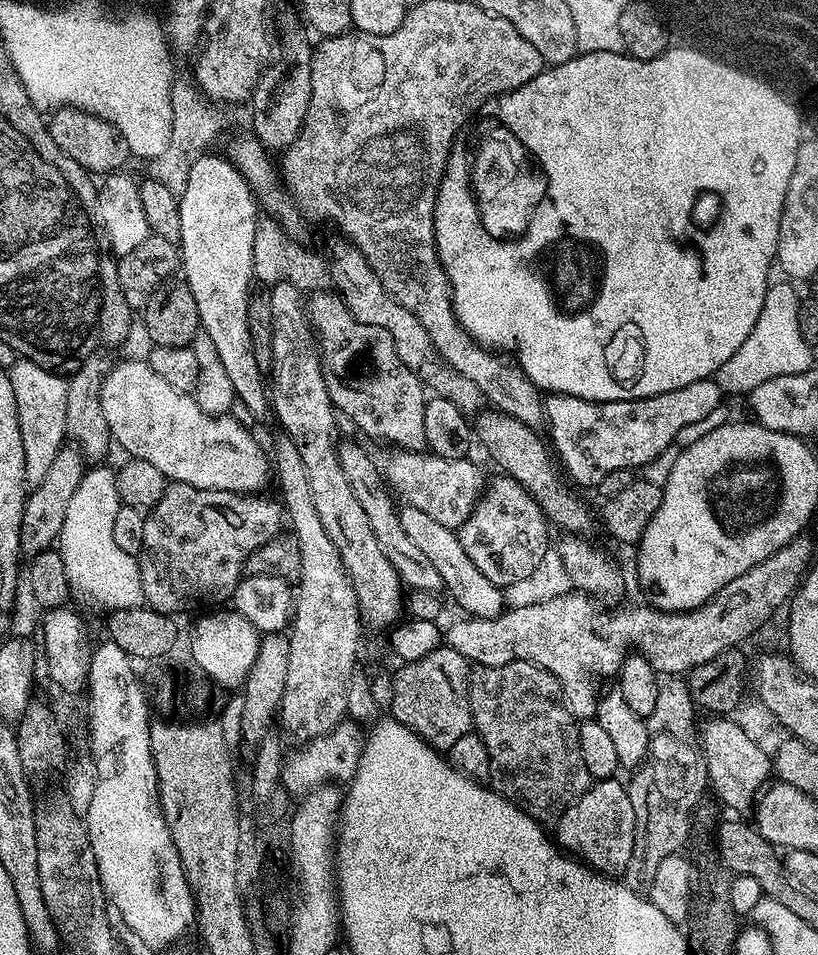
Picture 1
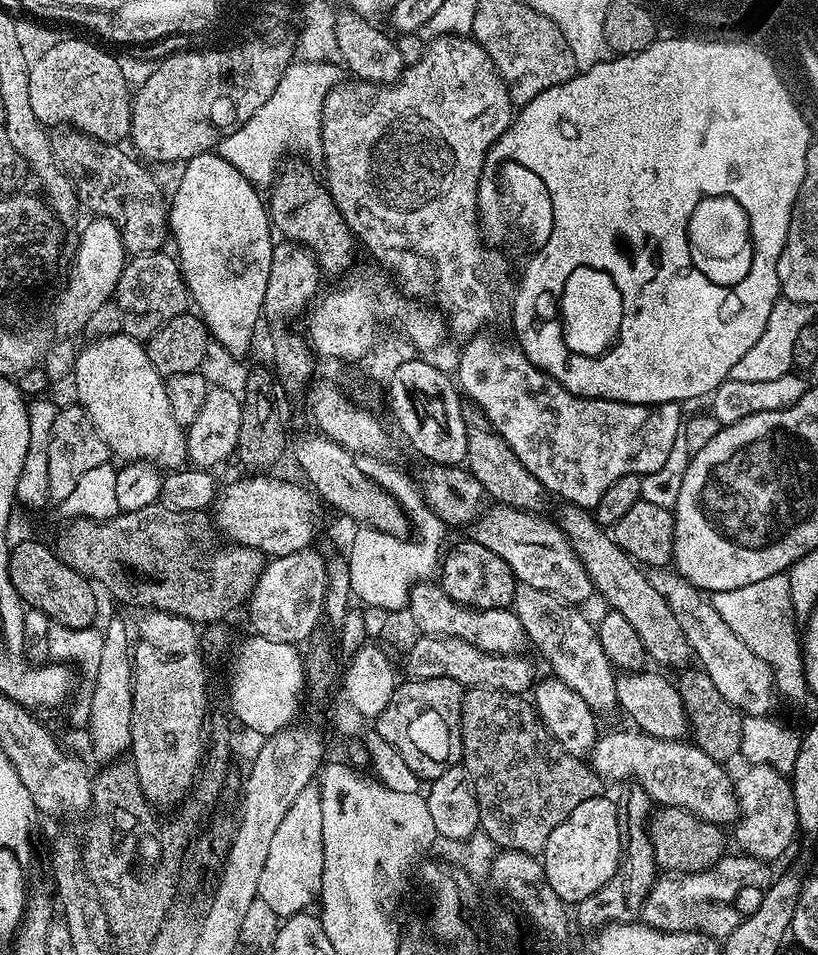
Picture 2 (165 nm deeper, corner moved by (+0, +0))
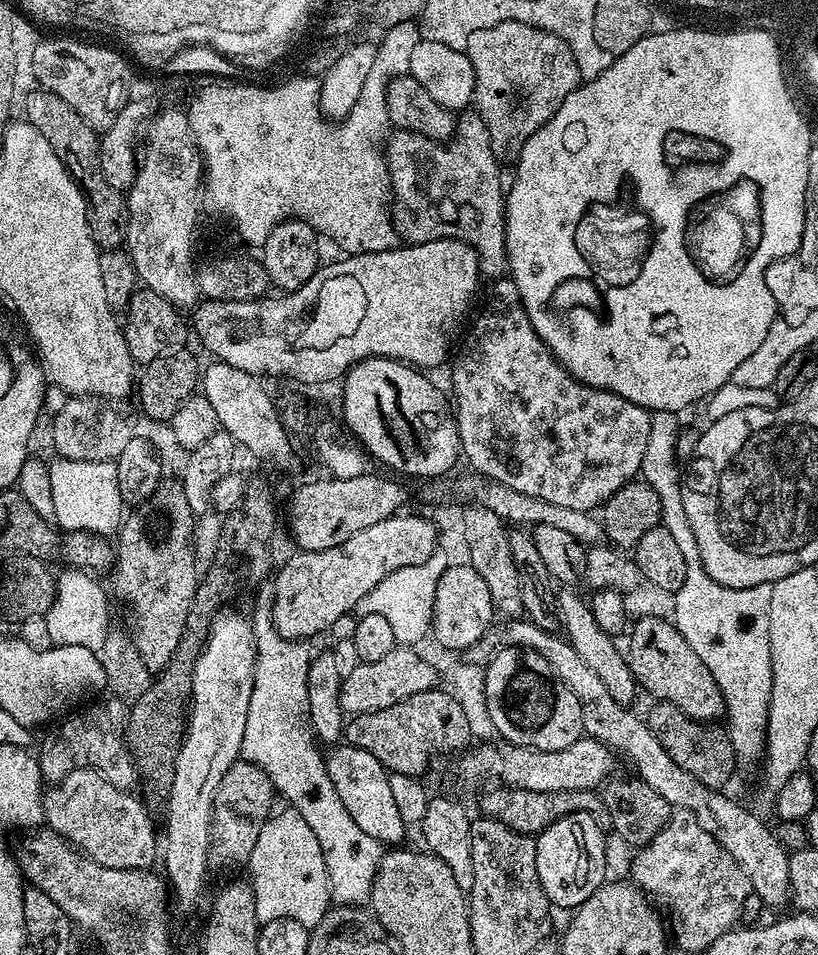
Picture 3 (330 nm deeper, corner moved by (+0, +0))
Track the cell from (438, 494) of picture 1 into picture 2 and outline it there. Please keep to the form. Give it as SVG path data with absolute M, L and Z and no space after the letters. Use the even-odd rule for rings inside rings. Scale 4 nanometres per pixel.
M496 502L485 507L479 518L471 524L470 539L486 546L486 550L494 550L494 554L498 554L498 558L510 566L520 584L546 590L567 604L584 606L594 596L590 574L586 574L586 566L574 552L574 546L570 546L559 523L552 521L551 524L544 518L535 512L523 512Z

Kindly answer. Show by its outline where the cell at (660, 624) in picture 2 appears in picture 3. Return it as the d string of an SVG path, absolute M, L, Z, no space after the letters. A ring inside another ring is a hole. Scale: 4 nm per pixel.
M642 617L630 628L630 656L628 669L637 685L653 697L653 701L672 703L682 713L701 722L718 721L725 715L722 691L705 663L691 650L675 625L662 617Z

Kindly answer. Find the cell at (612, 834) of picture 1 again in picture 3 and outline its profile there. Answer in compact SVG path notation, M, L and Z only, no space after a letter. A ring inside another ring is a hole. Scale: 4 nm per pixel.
M575 812L558 818L535 837L536 869L549 905L556 907L557 904L560 908L575 910L606 882L607 876L604 875L608 872L608 848L604 845L604 832L600 828L603 828L601 821L595 820L588 812Z

